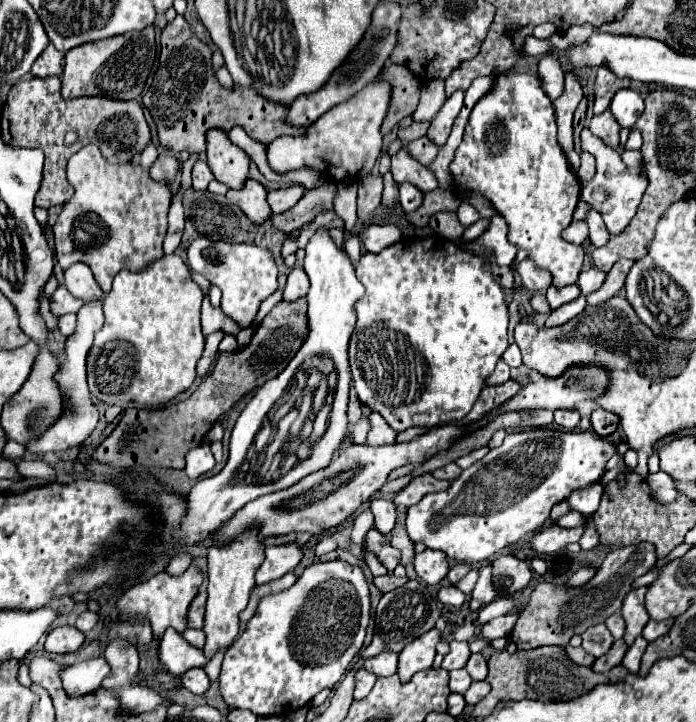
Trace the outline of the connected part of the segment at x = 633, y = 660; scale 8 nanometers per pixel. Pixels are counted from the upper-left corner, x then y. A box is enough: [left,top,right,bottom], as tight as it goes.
[621,636,649,672]

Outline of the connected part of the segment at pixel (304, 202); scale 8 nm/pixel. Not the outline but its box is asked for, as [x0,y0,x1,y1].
[273,182,337,232]

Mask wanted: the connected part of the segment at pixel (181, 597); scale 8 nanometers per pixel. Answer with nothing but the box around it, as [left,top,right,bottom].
[119,566,201,638]

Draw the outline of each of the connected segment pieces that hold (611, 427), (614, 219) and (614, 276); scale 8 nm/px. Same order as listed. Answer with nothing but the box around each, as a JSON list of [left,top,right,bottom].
[[591,408,619,436],[581,128,647,234],[587,258,633,306]]

